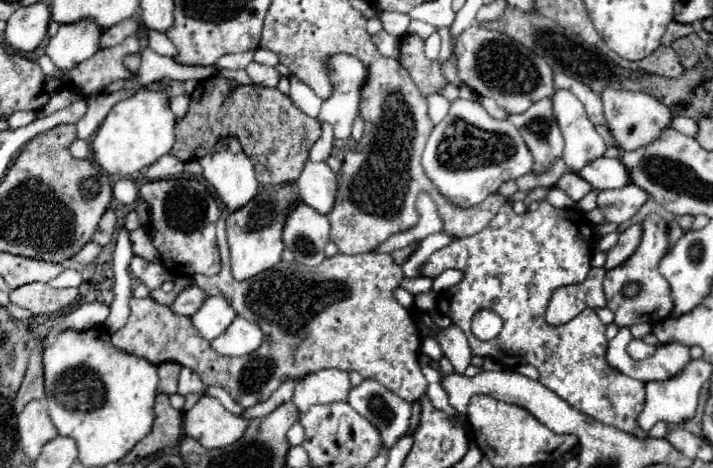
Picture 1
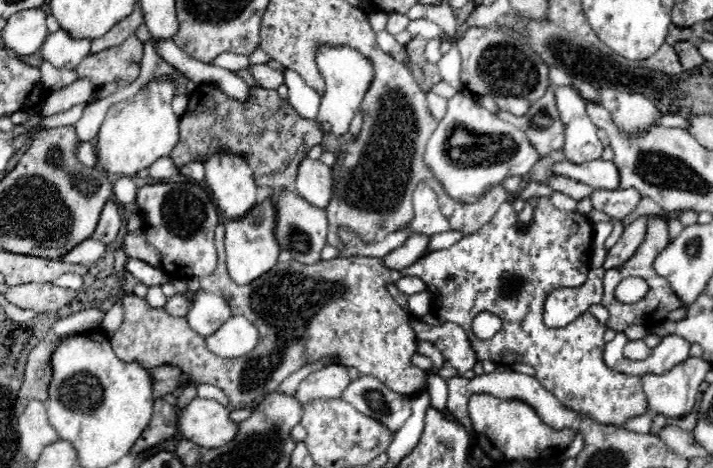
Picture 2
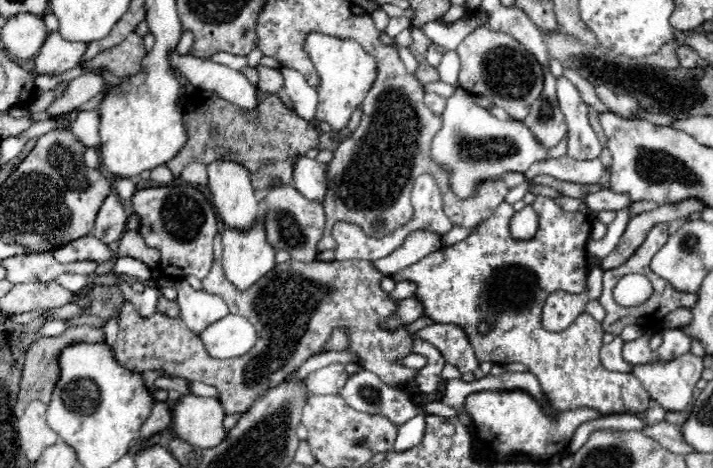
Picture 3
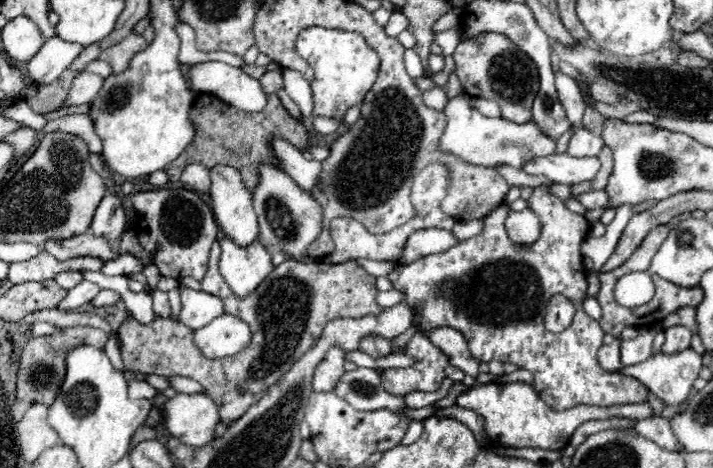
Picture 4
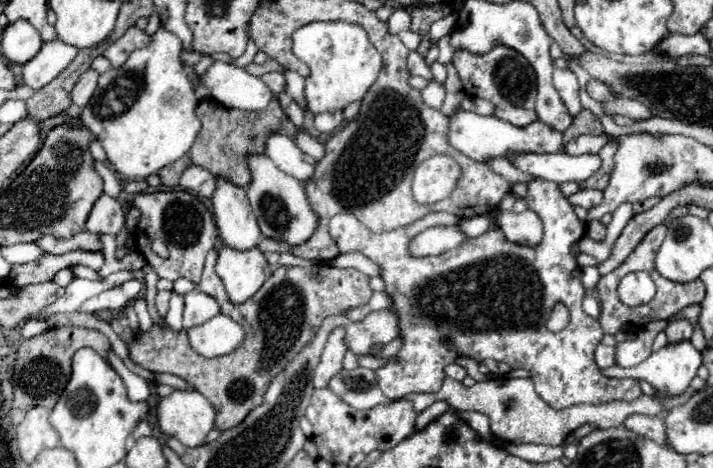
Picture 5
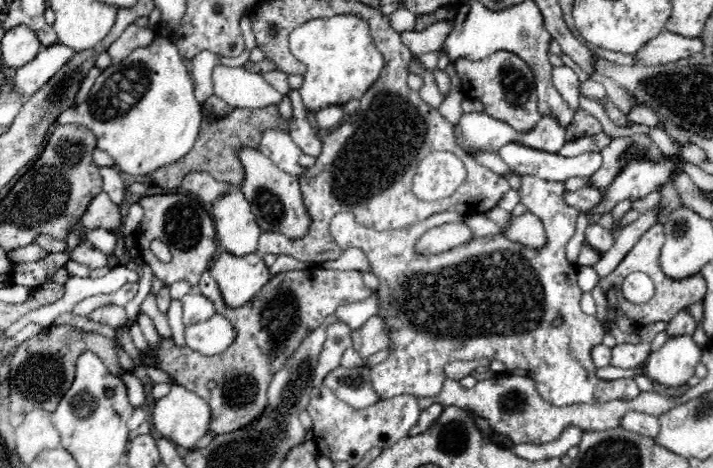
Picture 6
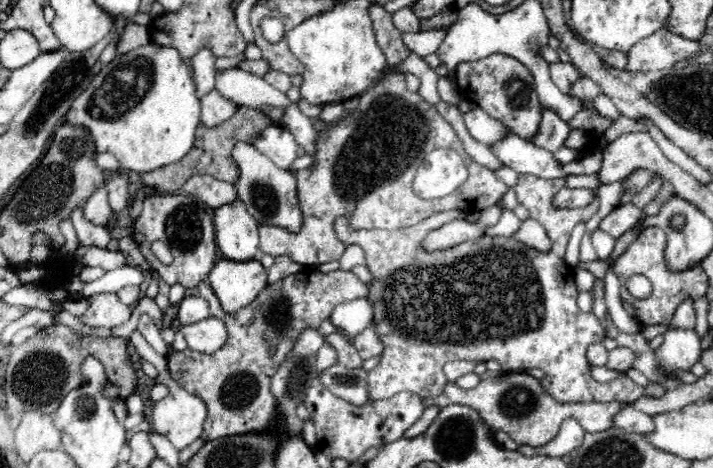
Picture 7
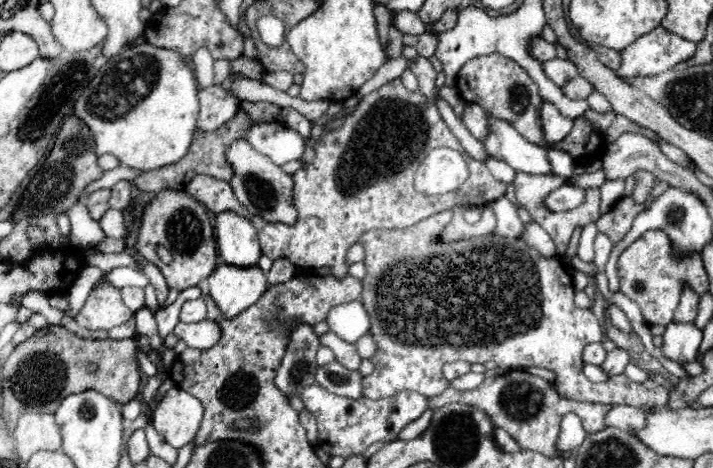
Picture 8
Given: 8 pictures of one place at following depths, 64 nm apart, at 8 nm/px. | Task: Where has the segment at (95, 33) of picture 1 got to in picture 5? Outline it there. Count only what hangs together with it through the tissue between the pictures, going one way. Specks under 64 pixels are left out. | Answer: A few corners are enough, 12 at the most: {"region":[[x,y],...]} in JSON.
{"region":[[60,40],[42,44],[22,66],[22,84],[42,88],[66,68],[78,48]]}

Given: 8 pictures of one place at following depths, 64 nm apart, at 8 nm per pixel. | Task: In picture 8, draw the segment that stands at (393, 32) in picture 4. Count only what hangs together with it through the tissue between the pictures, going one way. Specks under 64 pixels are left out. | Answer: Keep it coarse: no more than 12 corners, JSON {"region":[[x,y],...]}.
{"region":[[408,10],[398,12],[396,28],[402,34],[426,32],[422,18]]}

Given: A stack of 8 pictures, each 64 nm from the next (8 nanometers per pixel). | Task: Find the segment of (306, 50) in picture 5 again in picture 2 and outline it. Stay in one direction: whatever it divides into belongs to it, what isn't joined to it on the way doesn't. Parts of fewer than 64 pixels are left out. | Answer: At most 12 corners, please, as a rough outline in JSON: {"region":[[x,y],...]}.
{"region":[[320,46],[326,82],[316,122],[348,132],[374,78],[352,46]]}

